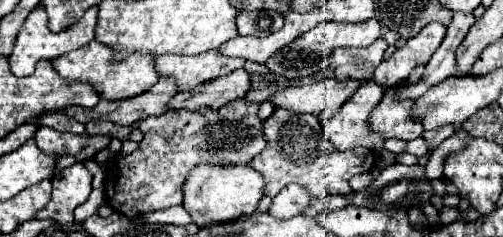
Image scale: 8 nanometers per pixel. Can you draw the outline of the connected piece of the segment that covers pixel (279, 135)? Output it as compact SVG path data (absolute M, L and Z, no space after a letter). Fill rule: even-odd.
M276 108L264 122L264 134L268 140L266 150L256 156L250 166L266 178L266 196L276 196L284 186L296 182L310 190L312 198L324 198L328 194L352 194L350 178L376 168L376 158L366 148L354 148L340 152L322 134L322 122L316 114L296 114L292 110Z

